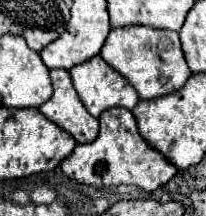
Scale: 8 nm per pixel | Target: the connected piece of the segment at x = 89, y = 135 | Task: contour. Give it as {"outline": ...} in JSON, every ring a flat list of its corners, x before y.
{"outline":[[51,70,53,96,39,108,51,122,67,130,77,144,93,142,99,132,99,120,93,118,73,88,67,70]]}

